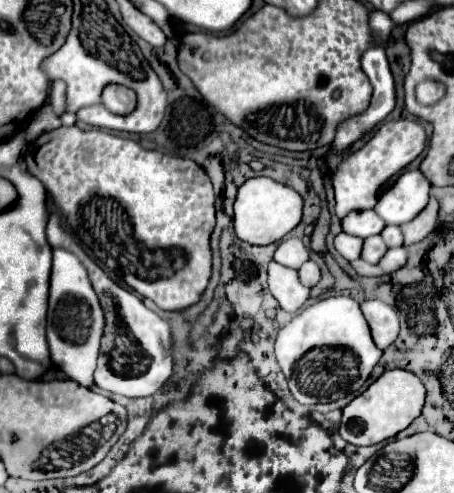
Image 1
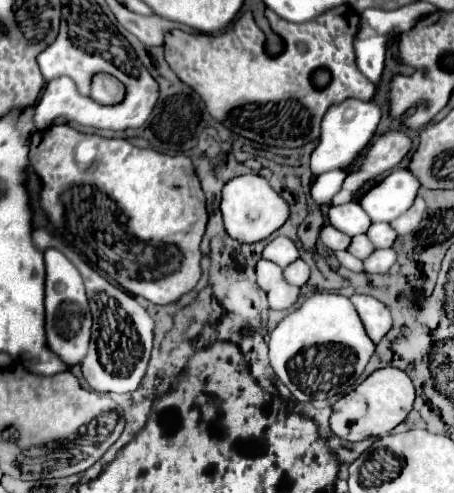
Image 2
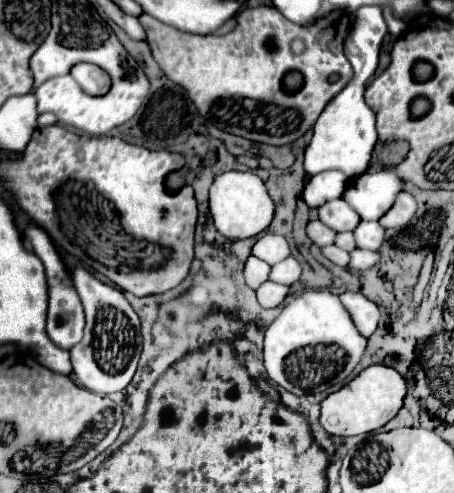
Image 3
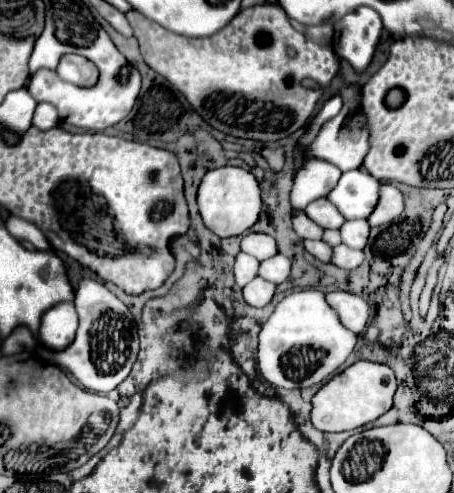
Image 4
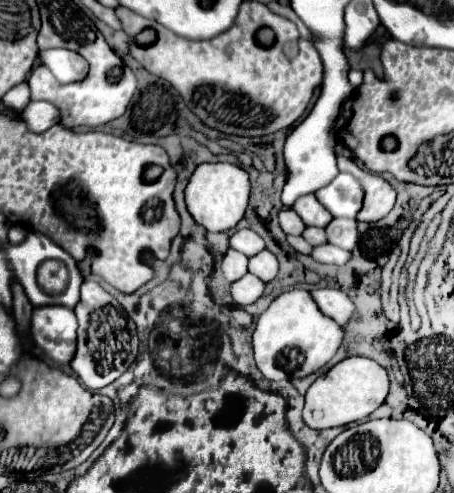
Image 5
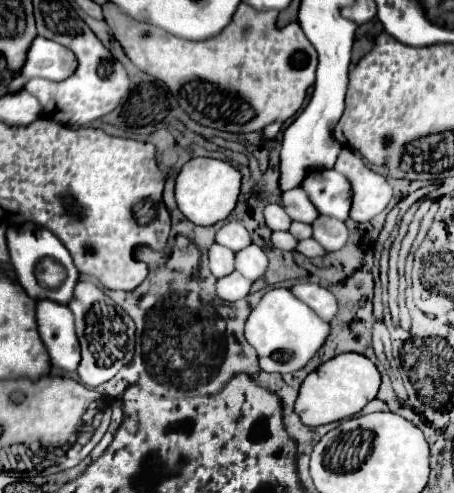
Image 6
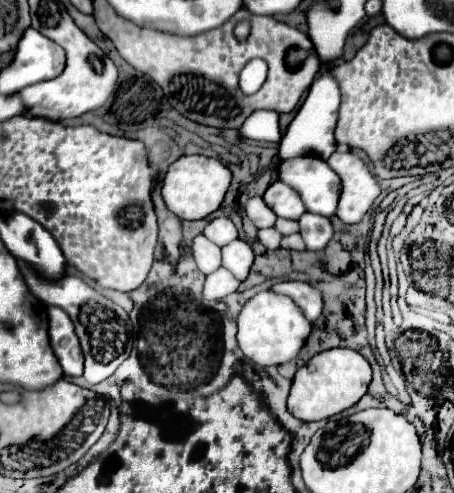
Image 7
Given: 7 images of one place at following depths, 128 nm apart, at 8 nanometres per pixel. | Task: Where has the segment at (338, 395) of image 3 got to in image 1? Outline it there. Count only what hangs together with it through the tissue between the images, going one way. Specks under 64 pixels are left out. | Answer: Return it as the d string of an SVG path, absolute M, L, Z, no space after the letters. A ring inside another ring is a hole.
M388 370L366 392L362 392L344 408L340 436L354 446L372 446L394 438L422 414L424 400L426 388L416 374L408 370Z

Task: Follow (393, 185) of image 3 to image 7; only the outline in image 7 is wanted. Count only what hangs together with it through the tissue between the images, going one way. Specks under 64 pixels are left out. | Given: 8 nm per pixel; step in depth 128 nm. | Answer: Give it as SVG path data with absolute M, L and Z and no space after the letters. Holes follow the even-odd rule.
M302 156L280 164L280 180L294 188L308 212L320 216L334 216L340 198L340 176L320 158Z

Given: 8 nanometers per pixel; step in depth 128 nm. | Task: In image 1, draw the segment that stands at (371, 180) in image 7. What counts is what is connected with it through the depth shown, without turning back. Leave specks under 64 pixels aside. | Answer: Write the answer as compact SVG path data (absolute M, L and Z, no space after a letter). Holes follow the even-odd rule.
M436 198L430 200L430 204L412 220L400 226L404 232L404 244L416 244L422 242L430 232L434 232L438 228L438 202Z

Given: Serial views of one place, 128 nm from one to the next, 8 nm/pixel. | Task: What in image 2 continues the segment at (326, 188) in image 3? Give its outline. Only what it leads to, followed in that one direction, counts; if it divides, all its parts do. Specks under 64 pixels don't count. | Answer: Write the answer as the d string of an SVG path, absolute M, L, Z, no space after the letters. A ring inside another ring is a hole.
M342 170L320 174L312 184L312 198L316 200L316 204L330 204L332 196L342 188L344 178L346 178L346 172Z

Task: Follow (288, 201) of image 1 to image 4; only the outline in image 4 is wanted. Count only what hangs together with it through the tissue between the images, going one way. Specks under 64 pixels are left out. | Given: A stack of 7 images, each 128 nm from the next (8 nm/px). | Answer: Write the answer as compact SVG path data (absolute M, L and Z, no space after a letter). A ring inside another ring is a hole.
M236 166L210 170L206 172L198 188L198 206L200 206L200 214L206 228L210 228L214 234L218 234L220 238L240 236L246 230L250 230L260 218L262 198L260 198L258 180L250 170L236 168Z

